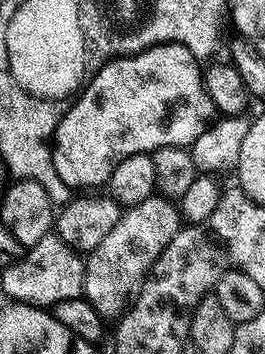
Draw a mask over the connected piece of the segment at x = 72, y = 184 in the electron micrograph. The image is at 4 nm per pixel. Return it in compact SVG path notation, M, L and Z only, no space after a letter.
M153 44L151 48L101 63L96 75L84 85L67 108L56 123L50 147L58 178L62 178L62 182L73 190L96 190L99 184L100 187L107 185L116 161L130 154L151 154L159 148L188 148L208 129L217 115L214 102L210 102L210 94L204 85L201 61L190 54L185 44Z

